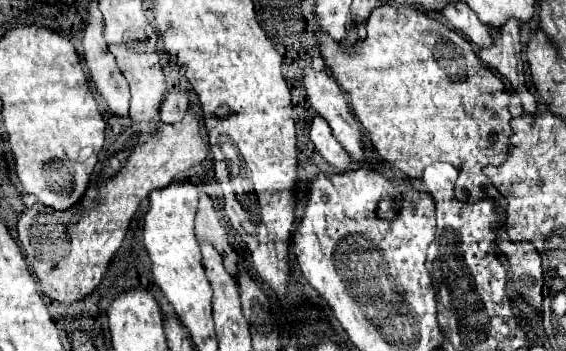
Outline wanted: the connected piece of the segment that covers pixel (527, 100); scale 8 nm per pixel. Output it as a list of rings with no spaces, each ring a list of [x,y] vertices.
[[[503,28],[503,32],[493,32],[495,40],[491,48],[483,48],[479,52],[479,60],[495,74],[503,76],[509,82],[509,90],[521,96],[521,106],[529,114],[535,112],[537,100],[525,88],[525,72],[523,72],[523,44],[519,32],[513,34],[511,28]]]

